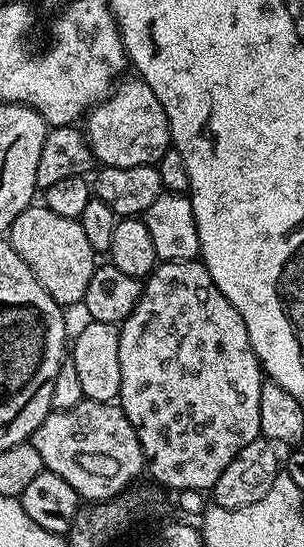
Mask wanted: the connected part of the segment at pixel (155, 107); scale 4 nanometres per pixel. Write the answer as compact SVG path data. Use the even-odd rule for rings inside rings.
M141 77L126 79L118 88L111 90L106 98L85 116L84 134L86 144L95 160L102 167L131 167L132 165L157 164L167 151L172 140L164 105L148 89Z

